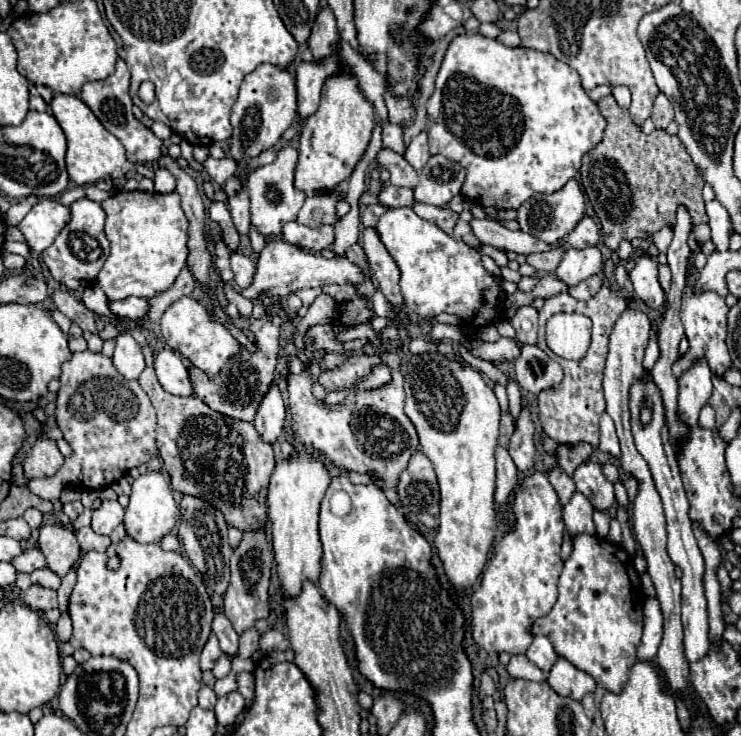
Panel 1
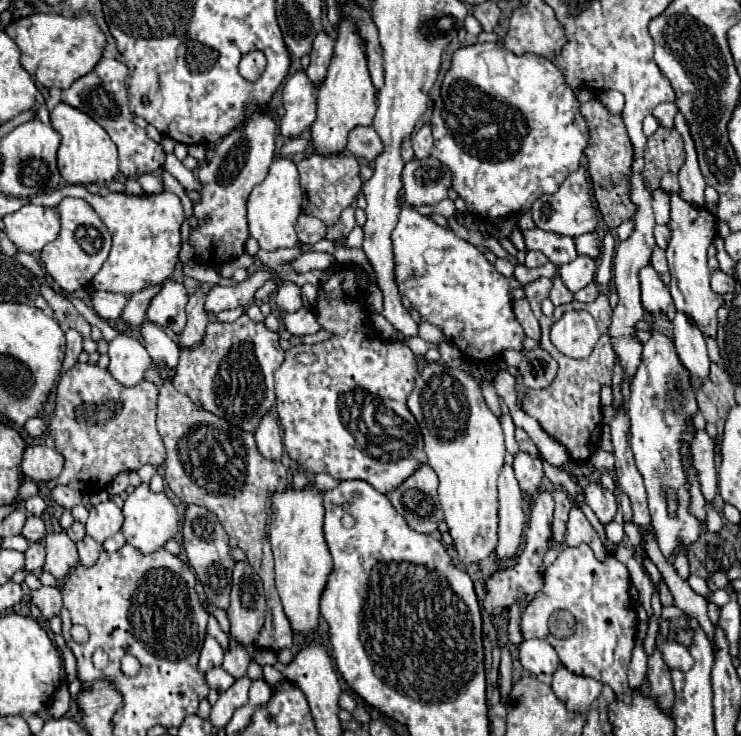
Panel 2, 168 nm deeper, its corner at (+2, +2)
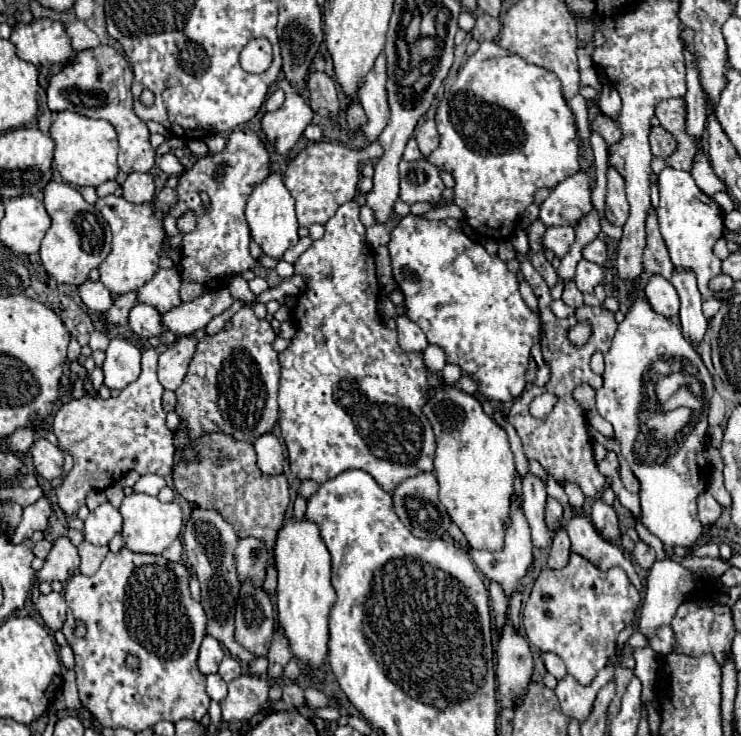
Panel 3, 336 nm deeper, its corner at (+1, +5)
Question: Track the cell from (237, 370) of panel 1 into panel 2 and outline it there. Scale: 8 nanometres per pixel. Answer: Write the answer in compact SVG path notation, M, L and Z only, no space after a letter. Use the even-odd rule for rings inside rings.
M243 314L235 322L217 322L217 320L209 322L203 344L193 350L181 350L179 366L171 382L179 392L187 394L201 408L213 412L215 416L225 418L229 424L253 432L275 402L273 374L281 366L281 362L283 362L283 348L279 346L279 334L265 328L263 322L253 322L247 314Z

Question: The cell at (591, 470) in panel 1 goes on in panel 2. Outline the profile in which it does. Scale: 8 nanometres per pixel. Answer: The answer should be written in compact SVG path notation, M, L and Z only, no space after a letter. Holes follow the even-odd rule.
M589 482L585 486L585 502L591 506L591 510L597 514L601 524L607 524L613 520L617 512L617 502L615 494L605 490L599 482Z

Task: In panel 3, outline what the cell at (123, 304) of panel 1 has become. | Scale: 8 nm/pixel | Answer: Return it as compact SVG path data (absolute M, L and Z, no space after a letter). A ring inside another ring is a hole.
M86 279L78 287L78 295L90 311L100 311L100 313L104 313L114 301L112 293L100 281L90 281L90 279Z

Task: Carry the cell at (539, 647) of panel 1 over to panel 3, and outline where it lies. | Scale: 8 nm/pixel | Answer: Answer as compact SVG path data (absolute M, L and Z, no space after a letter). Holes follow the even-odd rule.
M542 653L542 661L544 661L548 673L552 673L556 679L562 679L566 675L566 665L564 665L564 661L558 655Z

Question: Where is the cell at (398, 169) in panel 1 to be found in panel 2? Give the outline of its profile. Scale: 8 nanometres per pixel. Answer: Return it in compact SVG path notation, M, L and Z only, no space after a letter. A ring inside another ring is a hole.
M359 126L359 128L355 128L351 132L347 150L353 156L359 156L359 158L365 158L365 160L371 162L371 160L375 160L383 152L383 142L377 136L375 128L371 128L371 126Z

